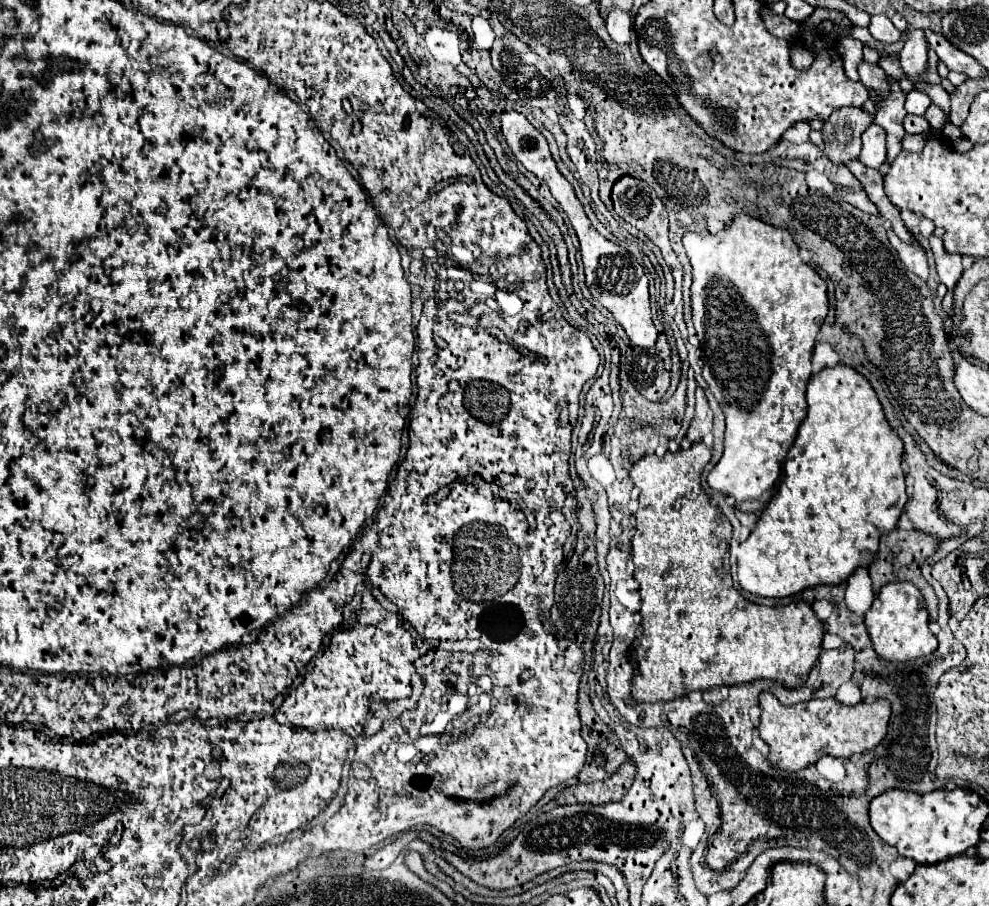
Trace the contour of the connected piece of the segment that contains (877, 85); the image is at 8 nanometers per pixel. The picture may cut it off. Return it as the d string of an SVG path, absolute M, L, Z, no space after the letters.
M867 61L859 63L859 77L861 77L863 85L869 85L877 91L879 99L883 99L887 95L887 89L889 89L887 75L879 65L873 65L873 63L867 63Z

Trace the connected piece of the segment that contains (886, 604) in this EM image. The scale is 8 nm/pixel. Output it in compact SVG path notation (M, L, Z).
M909 581L887 583L865 613L865 625L877 655L887 661L911 661L937 649L937 639L929 631L929 613L923 605L923 595Z

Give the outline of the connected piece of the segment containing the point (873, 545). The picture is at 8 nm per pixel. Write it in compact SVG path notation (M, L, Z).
M837 363L833 367L825 367L819 373L813 375L813 379L807 385L807 417L803 419L799 433L795 437L793 447L787 451L785 457L785 465L783 465L783 479L779 483L777 493L773 495L773 499L767 503L767 507L761 511L755 529L751 531L751 535L739 545L739 555L737 555L737 583L753 593L753 595L761 595L761 597L787 597L793 593L799 593L807 587L815 587L815 585L839 585L843 581L849 579L849 575L857 569L857 567L869 567L875 559L877 547L879 547L879 537L885 531L893 531L897 527L899 515L905 509L907 503L907 491L905 491L905 475L901 469L901 457L903 457L903 441L899 439L899 435L891 429L891 425L885 419L881 401L875 393L875 389L869 385L869 381L855 371L853 367L845 365L845 363Z

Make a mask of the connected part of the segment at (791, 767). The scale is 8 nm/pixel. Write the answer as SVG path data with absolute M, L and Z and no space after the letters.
M765 691L759 695L759 705L763 709L759 735L771 747L767 759L771 765L787 771L799 771L811 763L817 763L823 755L845 759L875 749L887 735L887 723L891 717L891 703L885 699L843 705L831 697L785 707L771 691Z

